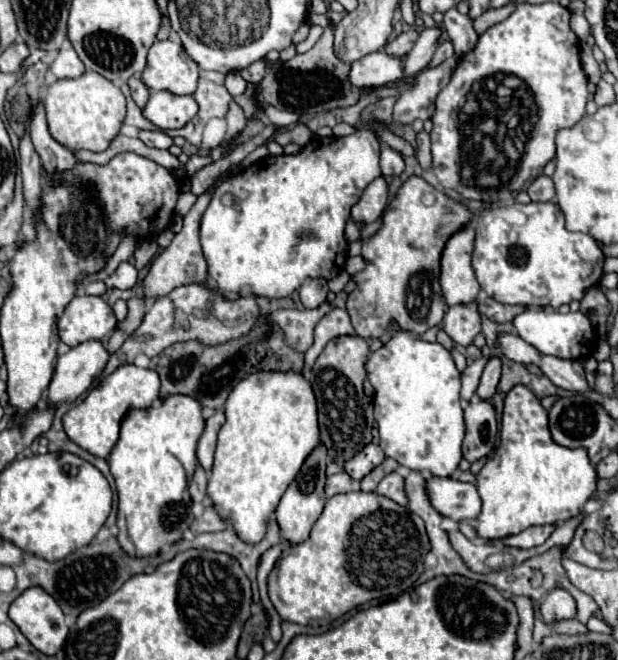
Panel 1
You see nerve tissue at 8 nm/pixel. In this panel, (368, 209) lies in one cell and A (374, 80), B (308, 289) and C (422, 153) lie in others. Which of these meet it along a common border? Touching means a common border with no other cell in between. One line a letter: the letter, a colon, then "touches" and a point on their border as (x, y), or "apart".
A: apart
B: apart
C: apart

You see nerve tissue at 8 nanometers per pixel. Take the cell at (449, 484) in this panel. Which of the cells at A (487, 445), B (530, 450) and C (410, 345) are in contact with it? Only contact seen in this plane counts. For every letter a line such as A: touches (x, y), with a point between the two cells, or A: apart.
A: apart
B: touches (480, 501)
C: touches (441, 477)

